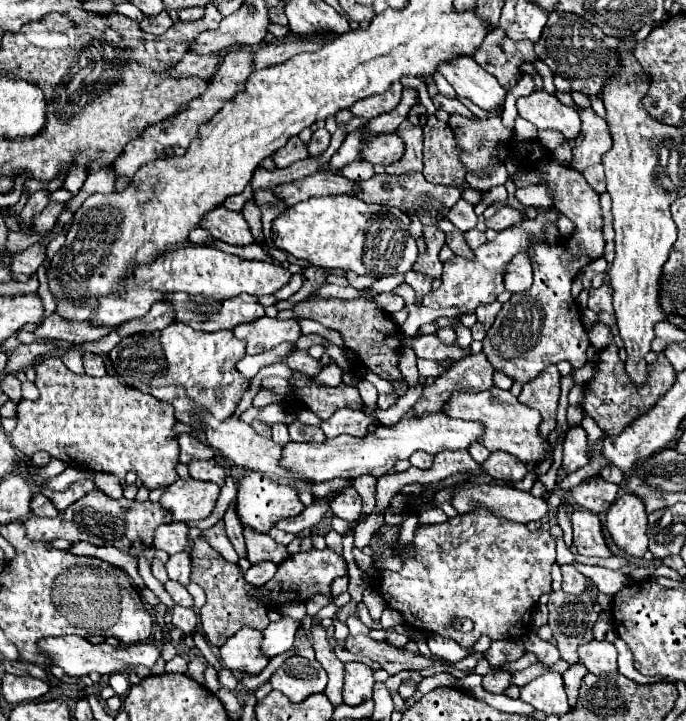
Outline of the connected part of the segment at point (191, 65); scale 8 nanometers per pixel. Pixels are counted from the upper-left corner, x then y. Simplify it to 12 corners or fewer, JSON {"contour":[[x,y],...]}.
{"contour":[[187,52],[165,72],[169,78],[209,80],[225,52]]}

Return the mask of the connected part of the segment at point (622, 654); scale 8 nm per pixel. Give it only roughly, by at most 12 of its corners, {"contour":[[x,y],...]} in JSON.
{"contour":[[619,637],[618,672],[639,684],[653,684],[664,676],[643,676],[633,666],[633,655]]}

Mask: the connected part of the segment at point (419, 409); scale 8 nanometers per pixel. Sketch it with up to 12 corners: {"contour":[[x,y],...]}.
{"contour":[[485,354],[455,362],[407,412],[433,414],[453,392],[493,386]]}

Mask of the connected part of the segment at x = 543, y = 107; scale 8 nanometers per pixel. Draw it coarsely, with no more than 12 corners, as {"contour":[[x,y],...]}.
{"contour":[[545,90],[517,102],[519,116],[565,140],[581,132],[573,106]]}

